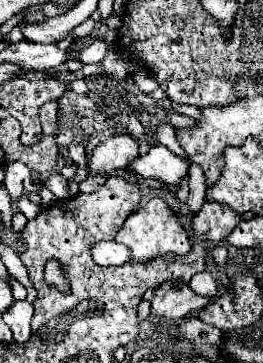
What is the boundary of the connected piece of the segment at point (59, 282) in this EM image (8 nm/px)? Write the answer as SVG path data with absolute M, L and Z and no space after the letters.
M50 259L46 265L44 265L44 281L52 287L56 287L58 291L66 293L66 289L70 287L70 283L66 281L66 271L62 269L62 263L60 261L54 261Z

